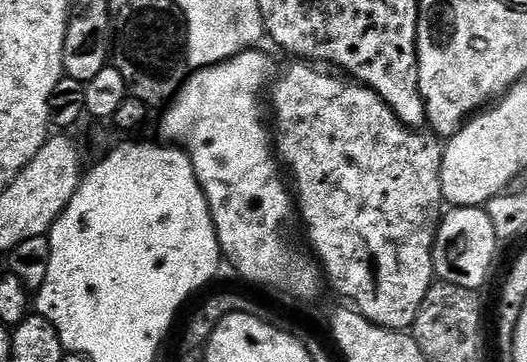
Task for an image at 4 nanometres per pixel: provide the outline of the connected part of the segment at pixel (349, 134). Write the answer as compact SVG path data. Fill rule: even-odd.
M294 62L298 64L294 64L291 66L290 69L287 70L286 73L279 75L277 77L276 83L273 85L272 93L274 92L274 110L278 114L278 124L280 127L283 128L282 137L277 137L276 140L276 148L277 151L280 153L281 159L290 166L290 172L294 175L294 184L298 187L298 196L296 192L296 200L297 203L300 205L300 218L302 216L303 220L306 222L306 232L310 235L310 240L314 243L314 248L316 251L322 255L323 260L326 262L326 268L324 264L324 272L327 277L328 275L334 279L334 284L338 288L342 288L342 292L346 296L351 296L354 300L359 300L362 305L360 305L361 311L368 317L370 320L374 320L377 324L382 324L386 328L397 328L399 330L406 330L413 325L414 320L418 317L418 311L420 310L420 306L424 302L424 298L428 294L428 290L430 289L431 284L435 283L436 275L434 276L434 248L436 252L436 245L438 244L438 230L442 222L442 217L444 215L444 207L442 208L442 203L445 205L447 203L448 197L446 195L446 187L443 184L443 177L442 177L442 161L444 159L444 148L443 145L440 143L433 135L425 136L424 131L422 130L415 130L408 124L405 124L403 120L398 117L397 113L390 108L390 105L386 103L383 99L382 95L378 92L375 92L373 88L367 87L366 84L362 82L354 82L357 84L349 84L346 80L341 80L338 75L335 74L333 71L330 72L321 72L321 67L315 66L313 63L310 62Z

